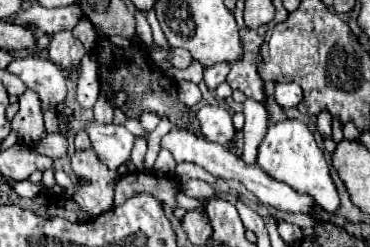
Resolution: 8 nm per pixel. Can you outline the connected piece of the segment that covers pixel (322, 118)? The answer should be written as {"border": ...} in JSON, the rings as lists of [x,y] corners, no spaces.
{"border":[[[323,109],[319,115],[317,115],[317,129],[323,137],[329,137],[331,135],[331,113],[327,109]]]}

